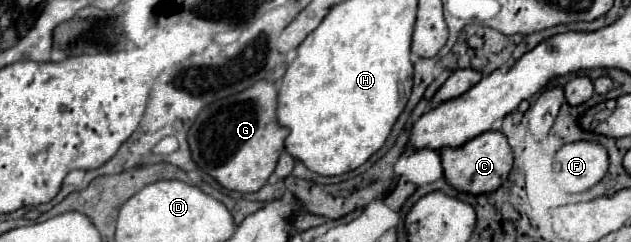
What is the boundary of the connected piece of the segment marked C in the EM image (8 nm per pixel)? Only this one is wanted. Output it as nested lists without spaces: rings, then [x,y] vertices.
[[[483,132],[481,136],[469,140],[467,144],[459,148],[443,148],[441,150],[445,180],[467,194],[489,194],[495,192],[503,180],[509,176],[509,170],[513,168],[513,154],[507,144],[507,138],[501,132]]]

